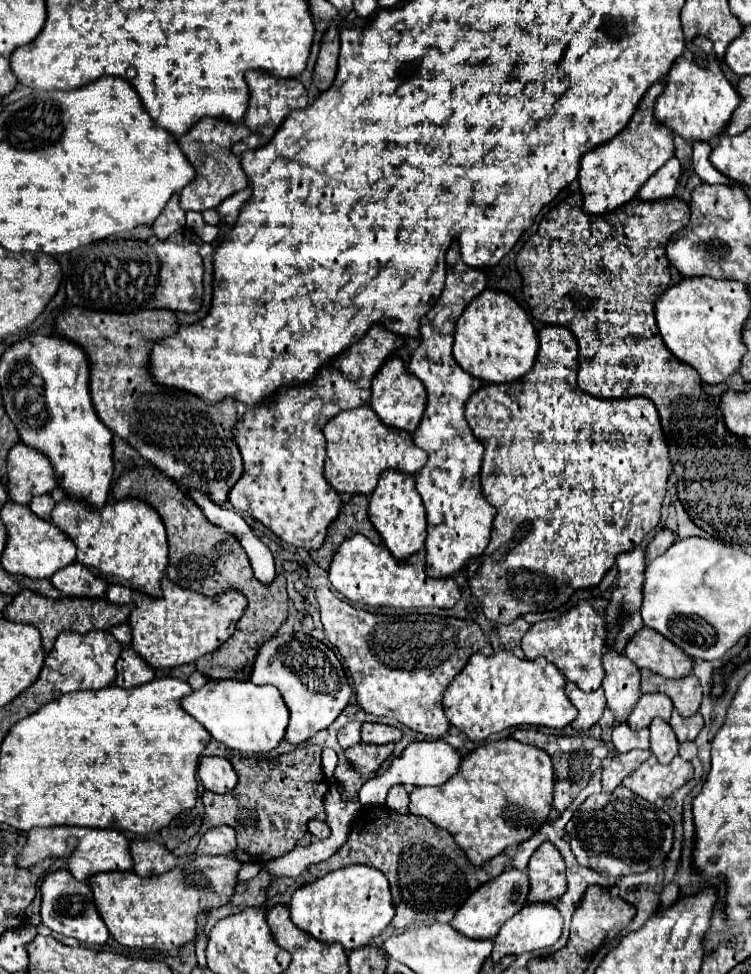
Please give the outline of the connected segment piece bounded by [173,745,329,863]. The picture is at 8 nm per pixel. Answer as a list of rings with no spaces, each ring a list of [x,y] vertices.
[[[303,745],[291,753],[279,755],[273,761],[267,759],[233,759],[231,761],[239,783],[233,791],[225,795],[203,793],[203,825],[199,833],[187,843],[179,845],[175,855],[191,855],[197,849],[201,835],[207,829],[217,825],[229,825],[237,833],[237,849],[233,851],[239,863],[267,863],[291,851],[297,841],[307,833],[307,823],[311,819],[325,819],[323,799],[329,791],[329,781],[321,767],[321,747],[319,745]]]

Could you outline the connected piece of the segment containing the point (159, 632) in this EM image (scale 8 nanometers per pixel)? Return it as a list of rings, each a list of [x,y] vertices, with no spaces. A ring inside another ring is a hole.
[[[163,579],[163,589],[165,591],[161,599],[153,599],[139,591],[131,591],[125,585],[111,585],[105,593],[105,599],[109,603],[133,603],[129,615],[129,627],[133,635],[131,647],[153,669],[181,667],[215,651],[223,641],[227,641],[233,635],[235,625],[241,619],[243,609],[247,605],[245,597],[235,591],[227,591],[225,595],[211,599],[189,589],[181,589],[169,579]]]

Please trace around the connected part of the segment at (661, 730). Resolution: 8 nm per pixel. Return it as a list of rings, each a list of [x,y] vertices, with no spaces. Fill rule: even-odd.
[[[653,719],[649,729],[651,729],[651,751],[655,753],[659,763],[663,763],[663,765],[671,763],[671,759],[677,755],[677,747],[679,747],[679,741],[677,741],[671,725],[663,719]]]

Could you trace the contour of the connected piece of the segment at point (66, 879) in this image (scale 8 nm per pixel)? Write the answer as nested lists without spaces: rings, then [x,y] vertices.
[[[57,869],[53,873],[47,873],[47,877],[41,883],[41,919],[43,925],[47,925],[51,931],[57,931],[67,937],[75,937],[83,943],[97,943],[103,945],[109,937],[107,925],[103,923],[101,915],[97,913],[93,891],[85,881],[77,881],[67,869]]]

